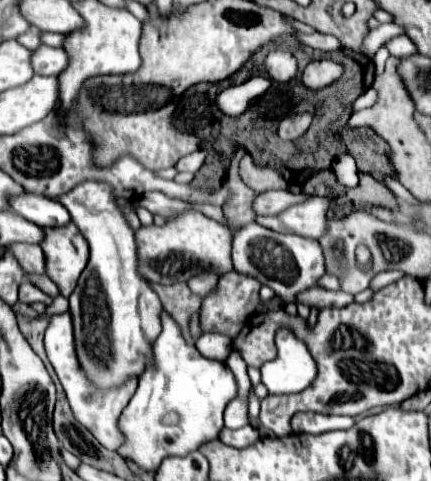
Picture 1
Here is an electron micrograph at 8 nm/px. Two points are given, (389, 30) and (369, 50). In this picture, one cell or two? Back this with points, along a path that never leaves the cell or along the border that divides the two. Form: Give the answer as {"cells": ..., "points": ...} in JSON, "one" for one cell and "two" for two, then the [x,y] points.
{"cells":"one","points":[[377,38]]}

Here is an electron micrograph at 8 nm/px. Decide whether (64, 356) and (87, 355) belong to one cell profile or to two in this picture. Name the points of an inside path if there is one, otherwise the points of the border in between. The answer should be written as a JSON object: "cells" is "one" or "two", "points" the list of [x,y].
{"cells":"two","points":[[69,312],[72,316],[74,345],[79,368],[82,369],[86,379],[97,390],[118,388],[127,384],[130,379],[138,379]]}

